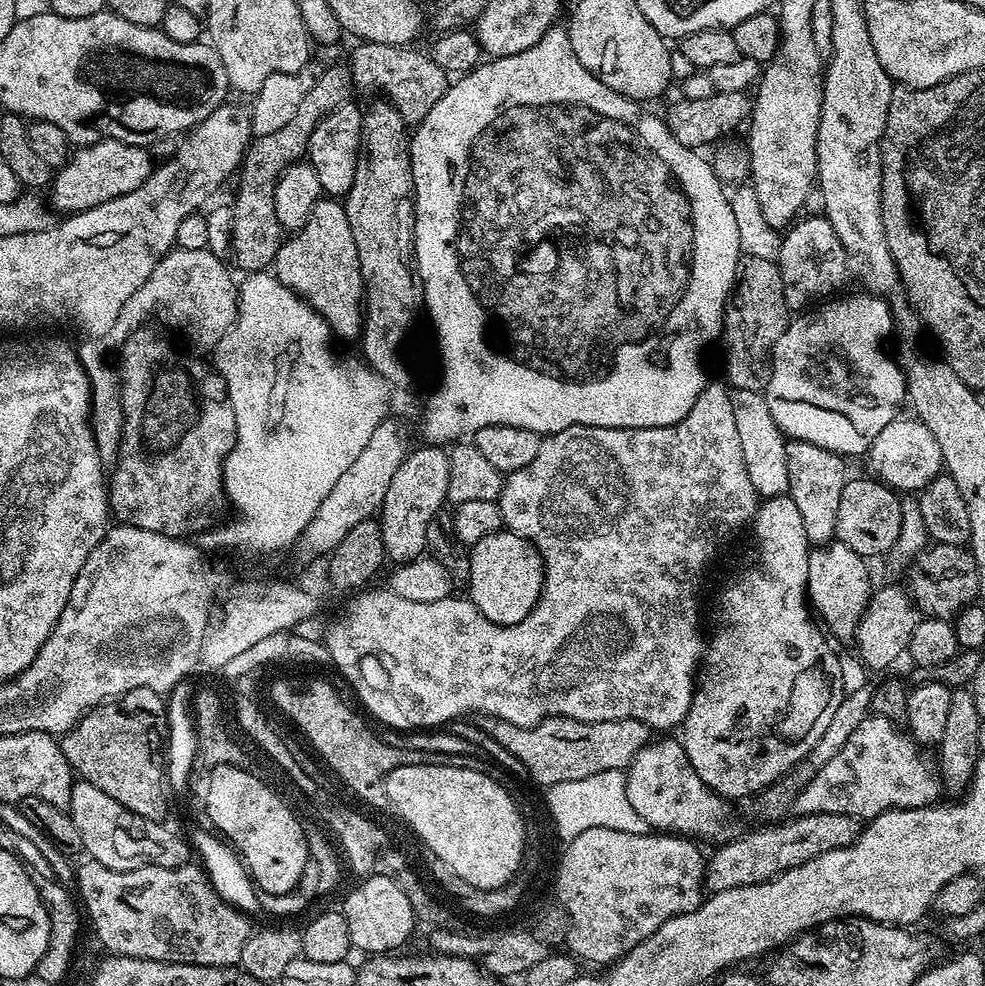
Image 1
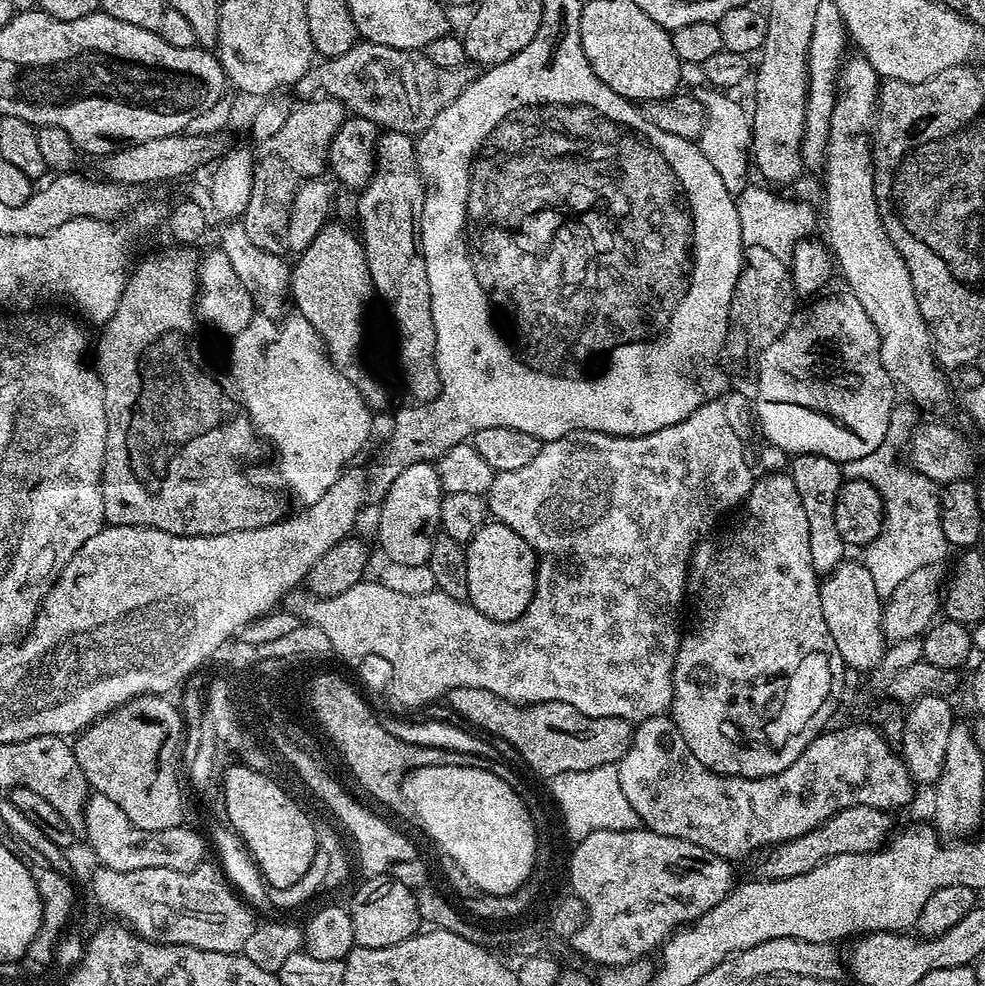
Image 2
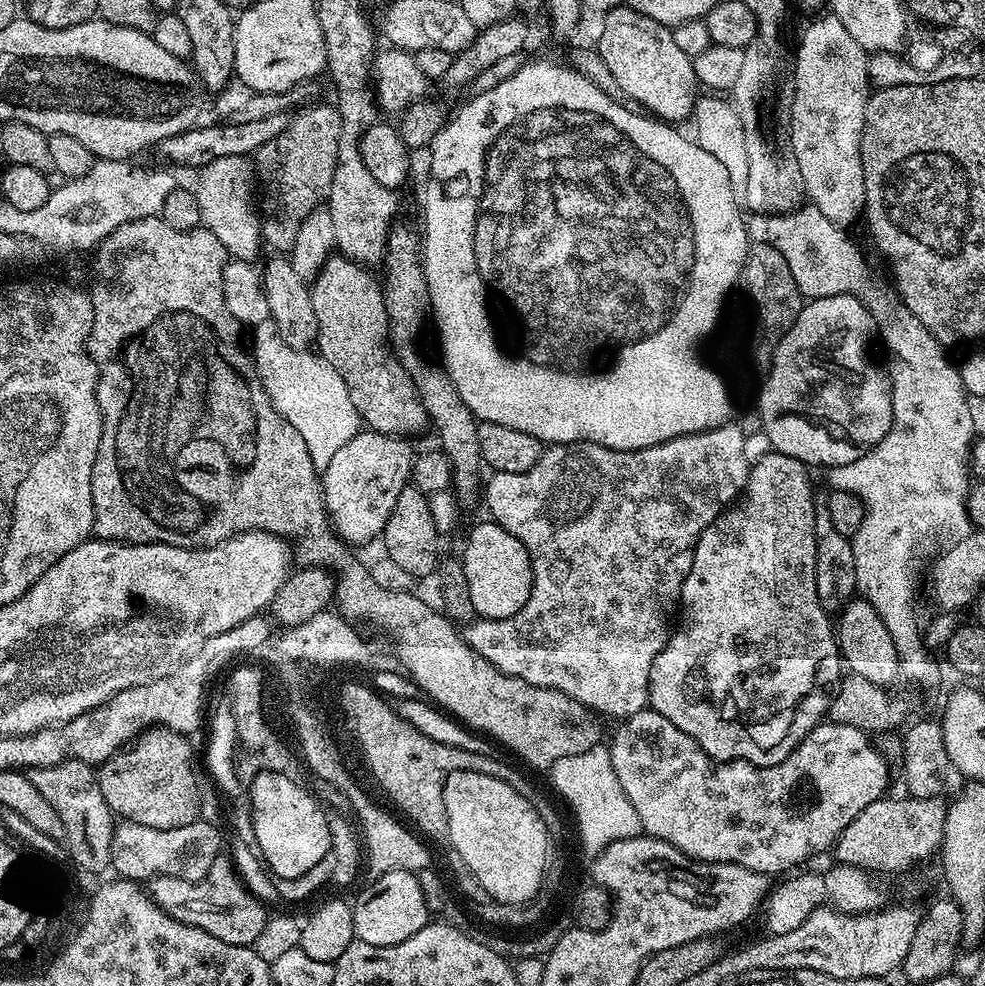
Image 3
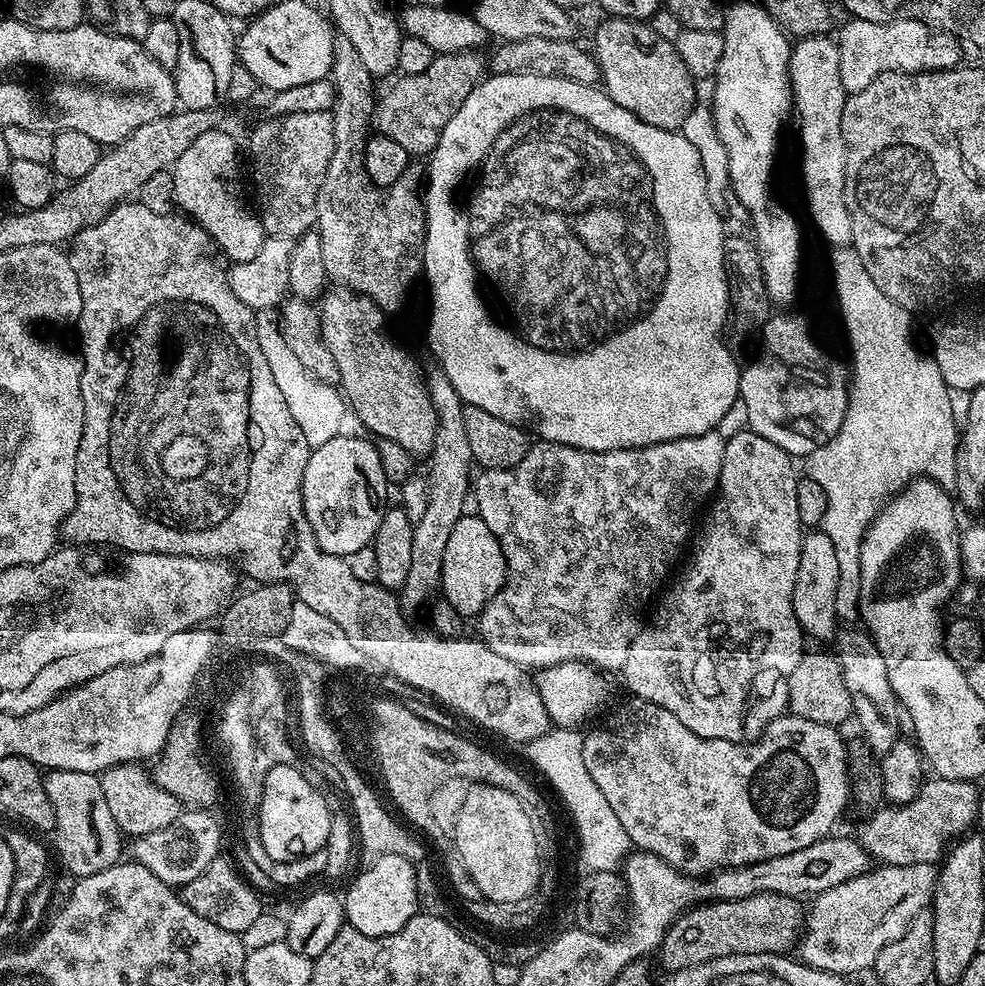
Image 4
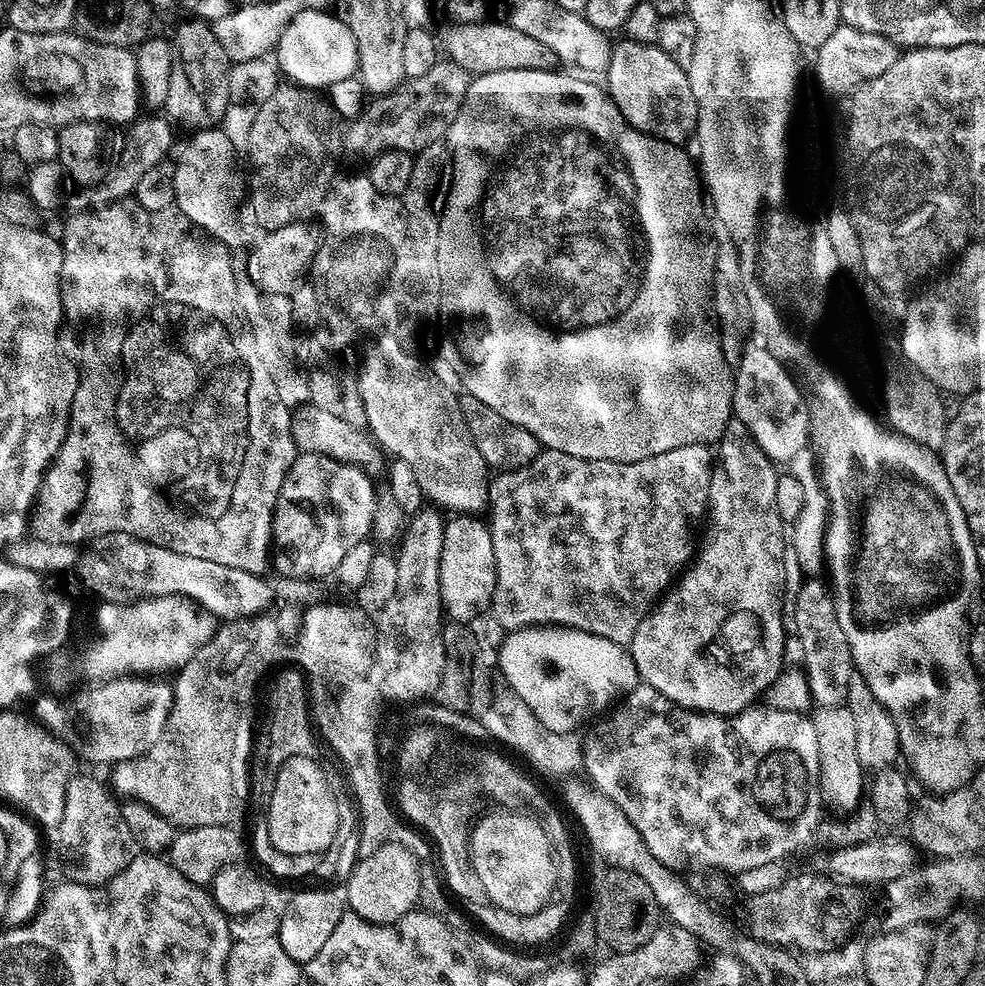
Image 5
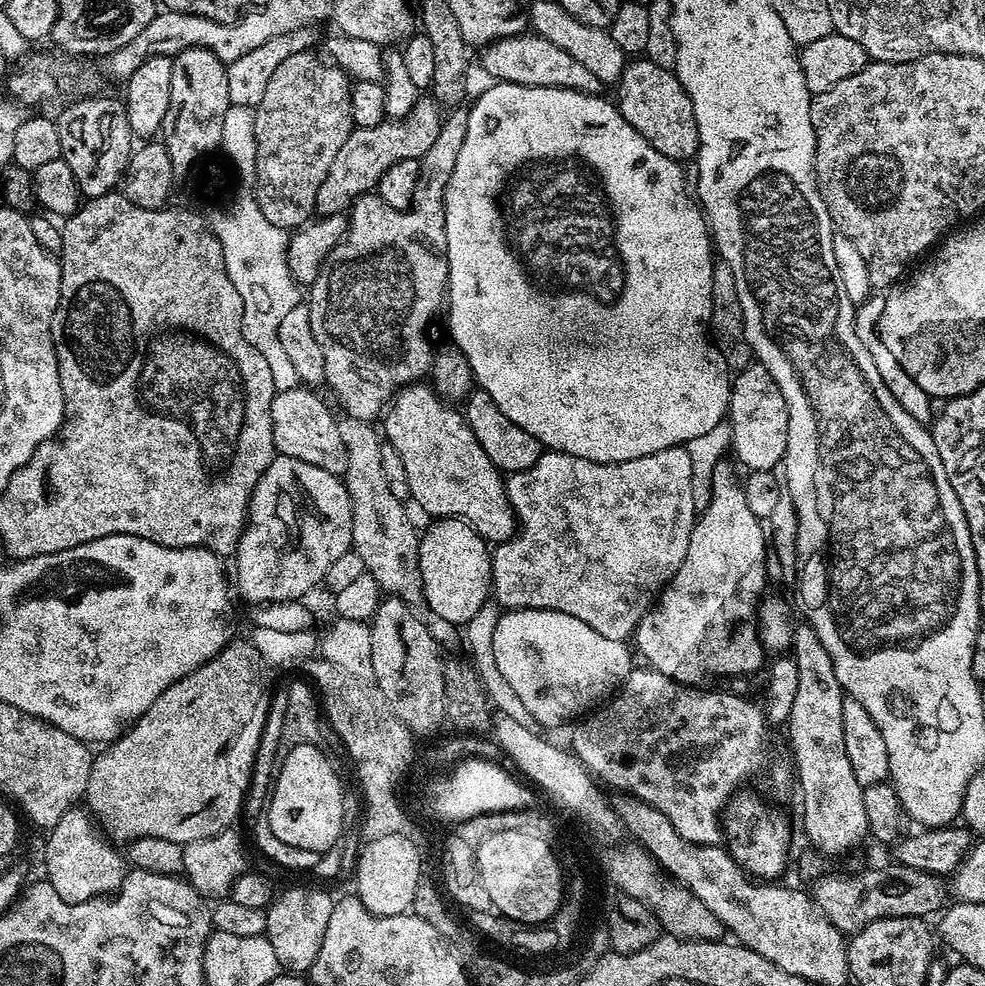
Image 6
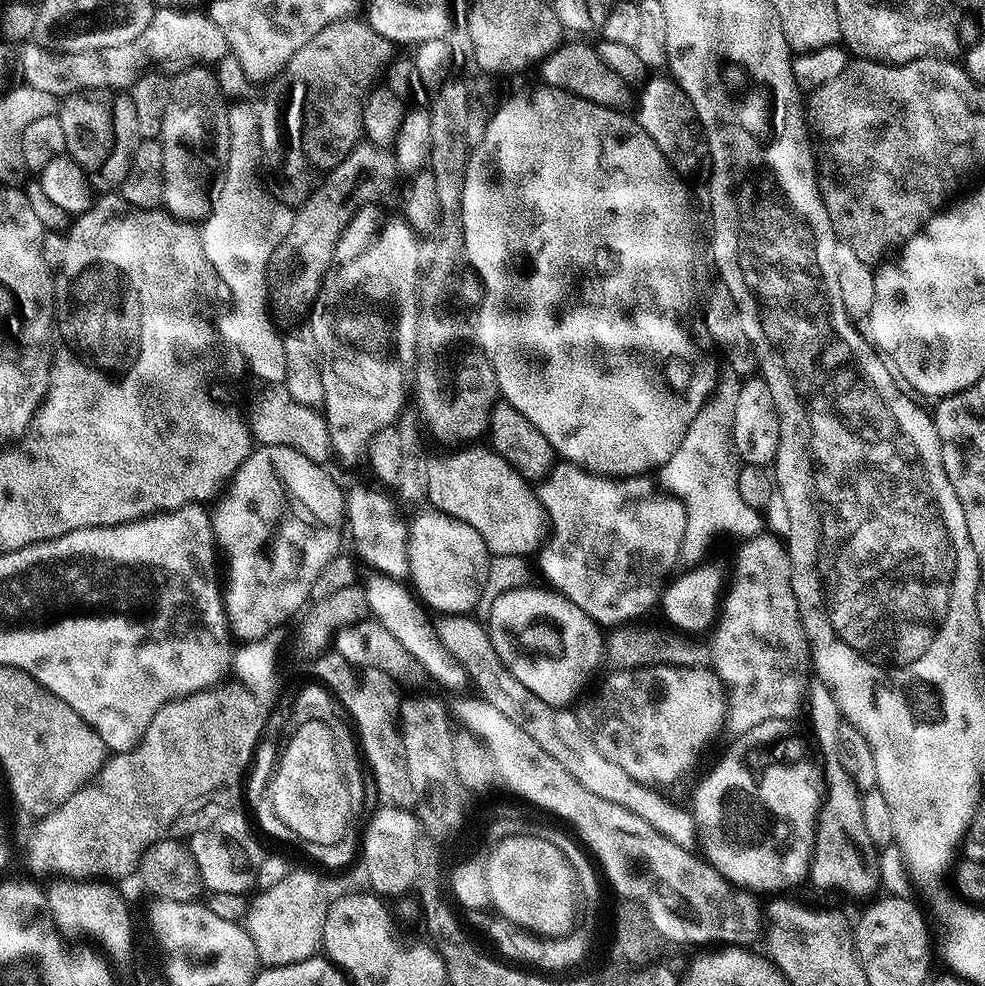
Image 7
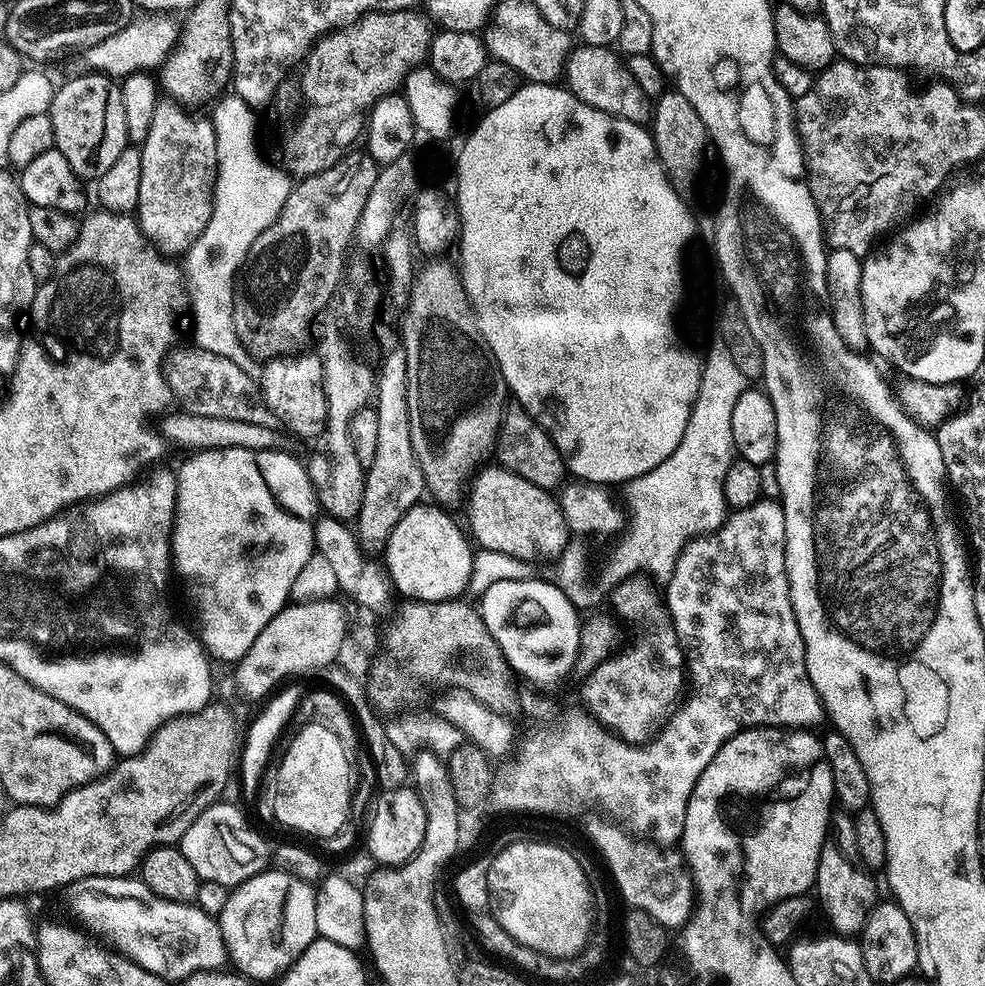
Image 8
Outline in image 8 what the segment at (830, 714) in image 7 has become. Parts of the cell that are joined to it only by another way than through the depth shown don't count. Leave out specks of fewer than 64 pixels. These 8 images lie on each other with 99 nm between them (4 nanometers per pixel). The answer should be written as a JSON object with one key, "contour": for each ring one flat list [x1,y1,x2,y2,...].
{"contour":[[836,810,832,813,832,818,830,821,830,832,831,836,829,839,825,840,824,845,822,846,822,854,818,858,818,870,816,871,816,883,814,885,814,893,816,892,815,899,818,901,820,899,820,904,824,907,824,912,828,915,828,920,833,924,835,931,840,934,859,934,861,930,866,926,866,922,870,918,870,914,872,913,872,909,876,907,878,903,878,897,876,897,876,880,871,871,865,868,863,864,860,863,859,859,857,859,856,855,856,843,854,842,854,819,847,811,844,810]]}

